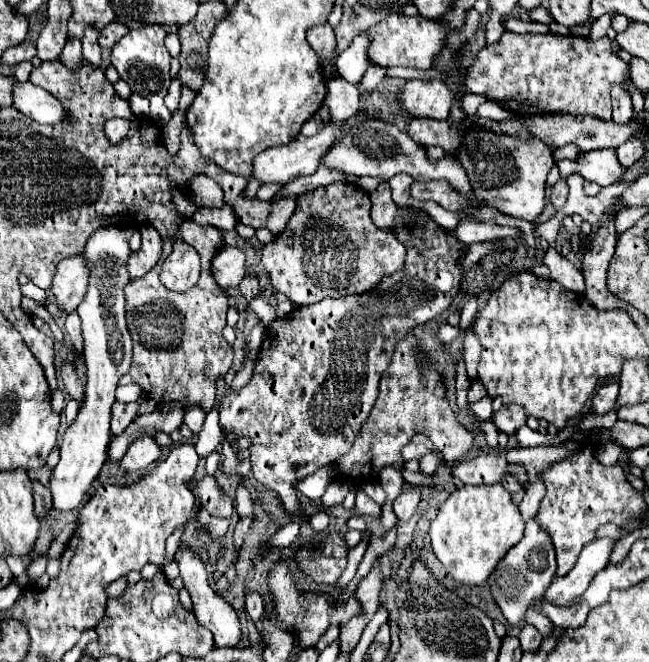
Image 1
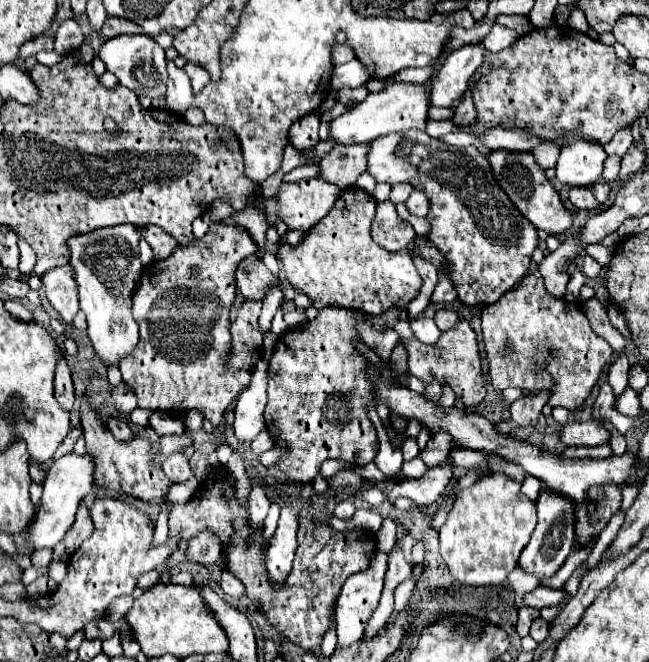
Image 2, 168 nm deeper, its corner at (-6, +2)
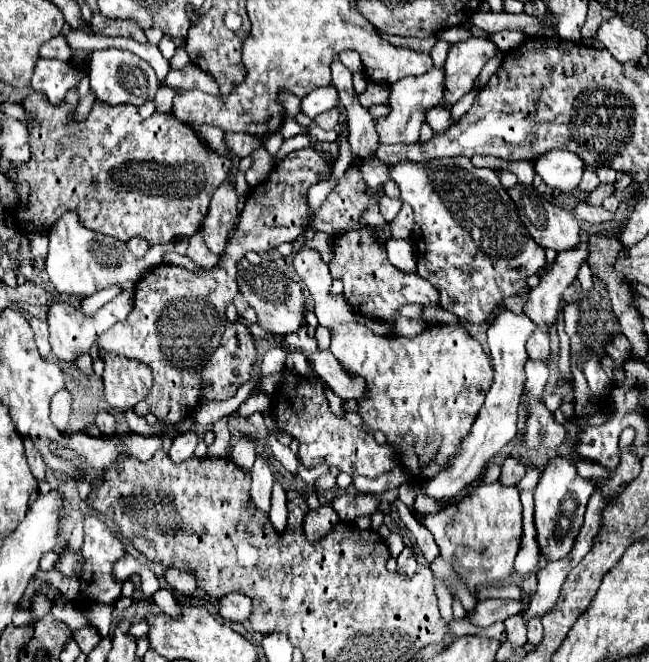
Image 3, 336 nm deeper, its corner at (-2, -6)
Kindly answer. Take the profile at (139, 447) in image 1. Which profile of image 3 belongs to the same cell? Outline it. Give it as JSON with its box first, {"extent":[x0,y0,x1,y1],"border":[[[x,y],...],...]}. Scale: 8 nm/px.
{"extent":[168,431,200,463],"border":[[[188,431],[188,433],[182,433],[182,435],[174,437],[172,447],[170,447],[170,451],[168,451],[170,459],[172,459],[174,463],[182,463],[184,459],[192,457],[198,441],[200,441],[200,437],[198,437],[196,431]]]}

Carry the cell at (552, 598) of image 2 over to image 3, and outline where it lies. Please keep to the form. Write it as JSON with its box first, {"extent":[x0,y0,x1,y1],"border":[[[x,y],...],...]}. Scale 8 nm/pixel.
{"extent":[472,599,524,627],"border":[[[484,599],[476,605],[472,623],[478,627],[488,627],[496,621],[506,621],[512,615],[520,615],[524,609],[522,601],[512,599]]]}

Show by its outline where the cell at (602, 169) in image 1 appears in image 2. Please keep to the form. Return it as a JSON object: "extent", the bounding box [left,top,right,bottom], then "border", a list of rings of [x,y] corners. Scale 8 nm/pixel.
{"extent":[556,141,606,187],"border":[[[578,141],[562,147],[556,161],[556,177],[568,187],[590,187],[600,181],[606,153],[602,145]]]}

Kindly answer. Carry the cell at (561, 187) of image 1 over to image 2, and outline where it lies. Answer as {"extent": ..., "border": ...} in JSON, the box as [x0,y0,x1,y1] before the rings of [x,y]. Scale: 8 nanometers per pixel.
{"extent":[568,187,600,211],"border":[[[572,187],[570,193],[568,193],[568,199],[570,199],[572,205],[578,207],[578,209],[590,211],[590,209],[600,207],[600,203],[596,201],[596,197],[592,195],[592,191],[590,191],[588,187]]]}

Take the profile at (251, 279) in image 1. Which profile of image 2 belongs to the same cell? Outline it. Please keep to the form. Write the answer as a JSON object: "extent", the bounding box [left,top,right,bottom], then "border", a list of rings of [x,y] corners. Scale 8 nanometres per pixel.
{"extent":[228,301,262,371],"border":[[[244,301],[238,309],[238,317],[232,323],[232,349],[228,365],[234,369],[252,371],[262,359],[262,333],[258,325],[260,301]]]}

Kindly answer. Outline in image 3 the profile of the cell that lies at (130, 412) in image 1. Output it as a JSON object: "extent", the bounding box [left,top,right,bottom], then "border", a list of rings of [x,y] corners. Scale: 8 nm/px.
{"extent":[104,355,152,411],"border":[[[104,355],[104,363],[104,395],[114,411],[128,411],[148,395],[152,371],[146,365],[118,355]]]}

